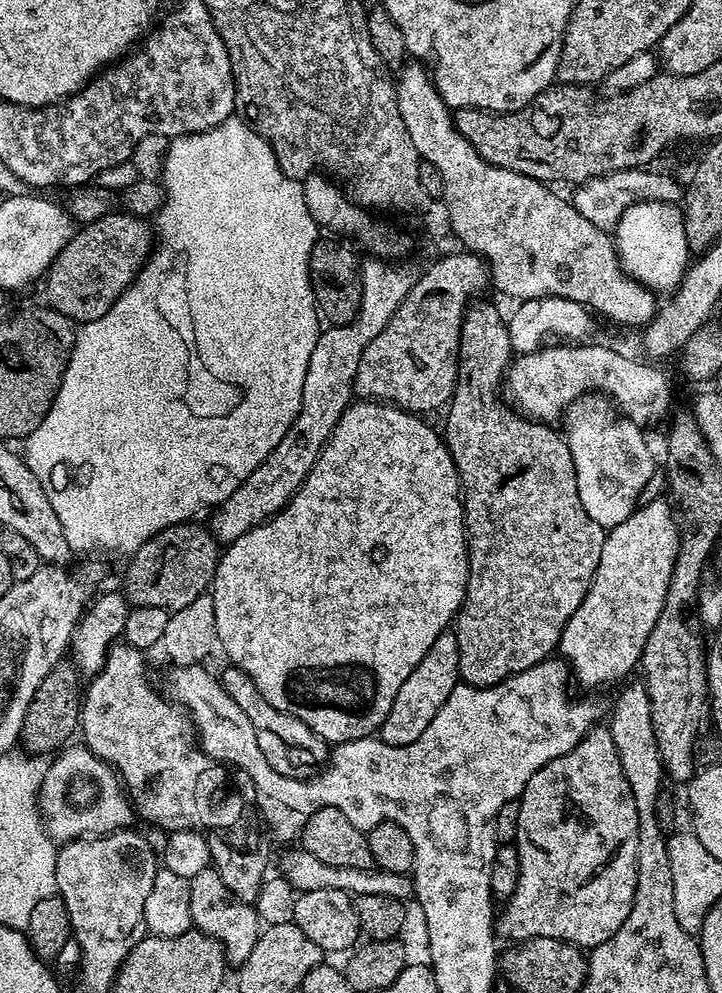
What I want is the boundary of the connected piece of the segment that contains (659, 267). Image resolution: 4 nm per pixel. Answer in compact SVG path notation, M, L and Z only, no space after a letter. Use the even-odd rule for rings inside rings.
M643 200L630 206L616 223L614 243L624 271L640 284L660 294L668 294L679 288L690 267L684 214L676 204Z

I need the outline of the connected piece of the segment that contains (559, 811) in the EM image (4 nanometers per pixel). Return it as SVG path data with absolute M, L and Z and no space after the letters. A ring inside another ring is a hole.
M593 726L590 731L570 750L570 754L562 754L562 758L554 758L542 770L530 778L525 786L524 793L520 795L520 809L518 810L518 830L514 847L516 857L520 862L520 873L516 879L516 890L507 897L504 913L499 913L494 928L501 937L509 936L512 942L523 942L532 940L536 936L542 938L554 938L564 940L568 944L574 944L581 950L597 948L602 942L606 942L626 922L626 918L632 909L632 903L636 897L636 863L638 862L638 810L634 806L634 794L630 790L630 782L626 782L626 774L622 770L622 762L618 758L618 750L614 746L611 727Z

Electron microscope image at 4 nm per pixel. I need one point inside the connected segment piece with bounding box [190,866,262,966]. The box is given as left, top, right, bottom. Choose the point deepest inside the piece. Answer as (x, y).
(236, 925)

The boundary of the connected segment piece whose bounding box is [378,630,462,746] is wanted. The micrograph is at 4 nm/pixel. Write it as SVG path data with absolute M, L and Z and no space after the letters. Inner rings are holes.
M449 630L438 634L438 638L434 638L434 646L426 650L426 658L414 666L414 674L402 682L402 690L398 690L394 706L390 706L390 714L386 714L378 738L390 746L410 746L410 742L418 742L418 738L426 734L426 726L434 722L434 714L438 714L440 707L450 698L454 686L461 680L456 633Z

